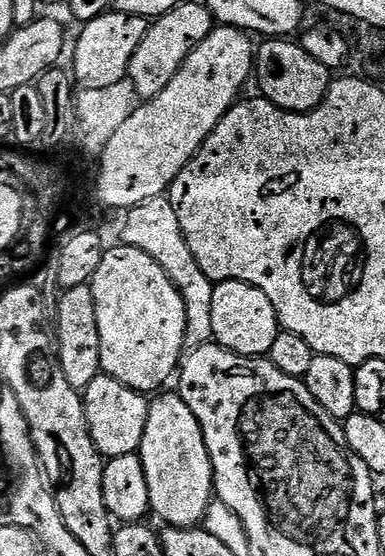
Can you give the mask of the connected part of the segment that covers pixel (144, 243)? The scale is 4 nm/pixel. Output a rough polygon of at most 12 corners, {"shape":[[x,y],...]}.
{"shape":[[168,195],[128,209],[121,240],[151,254],[187,306],[185,343],[213,340],[214,281]]}

